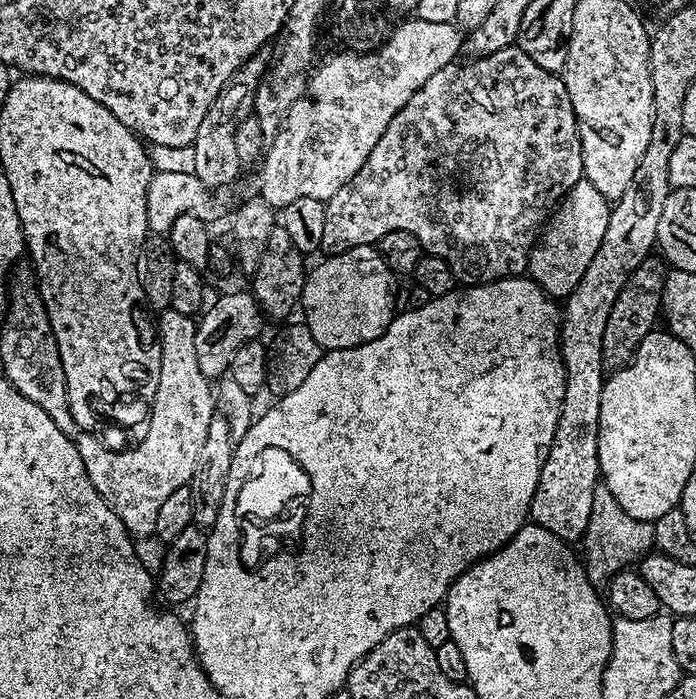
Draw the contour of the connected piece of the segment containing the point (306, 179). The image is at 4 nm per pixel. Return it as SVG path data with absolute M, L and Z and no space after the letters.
M340 50L337 56L330 57L316 73L313 71L307 92L300 100L294 102L276 136L270 140L262 160L264 169L260 172L258 196L272 209L279 210L299 200L326 202L334 194L338 194L342 186L346 186L356 178L370 150L374 150L378 138L382 138L386 126L390 126L394 114L398 114L398 110L386 108L386 104L392 102L384 98L384 92L372 92L372 80L370 76L366 76L368 68L363 58L368 58L368 52Z

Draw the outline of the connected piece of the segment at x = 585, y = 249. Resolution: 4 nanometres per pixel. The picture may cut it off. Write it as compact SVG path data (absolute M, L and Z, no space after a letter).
M582 178L551 213L528 257L527 266L527 271L532 272L531 279L549 297L567 297L582 274L586 274L586 266L590 266L590 258L594 258L594 250L598 250L602 234L606 234L609 211L609 201L598 194L598 190L594 190L588 180Z

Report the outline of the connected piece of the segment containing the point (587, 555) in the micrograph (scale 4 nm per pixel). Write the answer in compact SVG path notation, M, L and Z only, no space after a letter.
M598 486L594 490L594 506L590 506L590 522L588 531L582 537L583 544L582 563L588 573L588 580L594 586L604 586L613 576L635 565L653 551L654 530L649 521L630 518L618 506L608 488Z

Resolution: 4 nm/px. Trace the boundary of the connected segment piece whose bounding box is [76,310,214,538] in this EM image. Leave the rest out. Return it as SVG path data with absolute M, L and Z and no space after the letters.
M171 310L163 313L160 320L160 344L158 355L160 357L160 377L158 390L154 394L152 414L143 429L144 441L137 448L128 448L125 452L111 452L103 448L92 434L84 434L76 440L76 449L82 458L82 466L86 466L86 474L98 490L98 494L106 502L114 514L122 522L128 535L133 538L143 538L153 535L158 522L158 509L174 490L187 488L192 481L194 466L198 462L198 454L206 443L206 430L210 428L210 418L214 413L214 392L209 381L198 370L198 358L194 355L194 334L196 333L196 320L190 316L178 315Z

